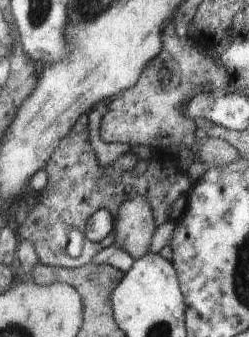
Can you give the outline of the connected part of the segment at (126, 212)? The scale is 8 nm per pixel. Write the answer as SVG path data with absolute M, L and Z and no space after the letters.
M136 193L132 199L125 200L117 212L114 219L112 245L129 252L134 260L138 260L141 256L149 253L154 230L156 230L156 226L154 226L154 218L152 218L148 199Z

